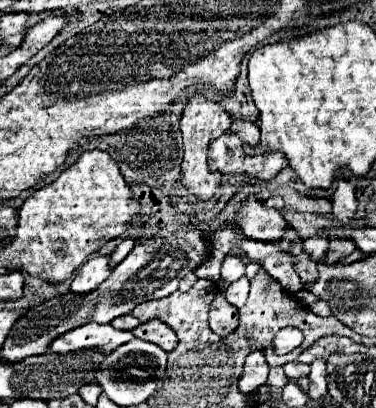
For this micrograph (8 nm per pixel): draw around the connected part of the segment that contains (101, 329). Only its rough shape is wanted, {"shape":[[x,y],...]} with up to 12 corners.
{"shape":[[80,325],[56,337],[48,351],[114,351],[134,339],[112,325]]}

